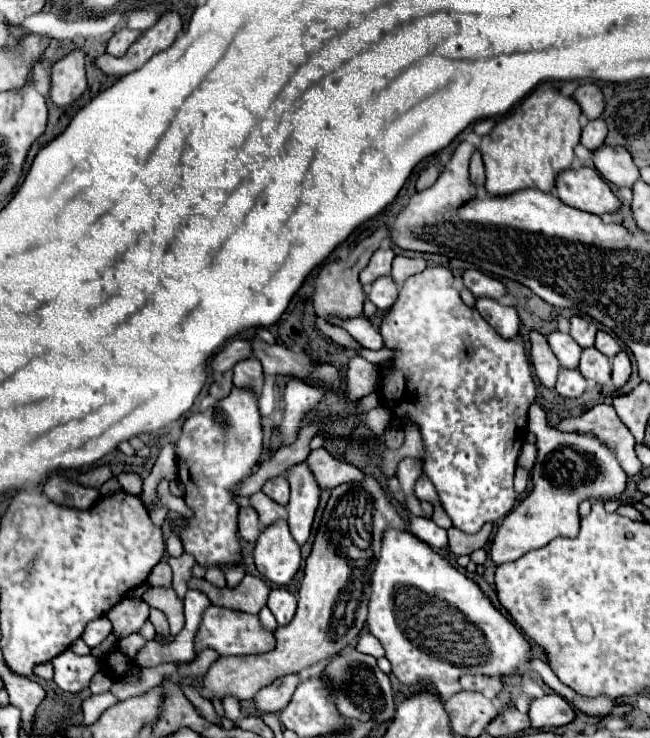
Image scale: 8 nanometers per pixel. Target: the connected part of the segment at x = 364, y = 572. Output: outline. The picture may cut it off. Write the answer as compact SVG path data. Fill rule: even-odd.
M364 476L362 484L340 484L332 490L330 500L326 504L326 514L340 514L340 552L336 552L336 546L330 542L330 538L326 536L326 526L320 526L312 552L306 558L306 566L304 566L304 578L302 578L302 586L298 592L298 610L296 616L292 618L290 624L286 626L278 626L276 628L276 648L272 652L266 654L258 654L258 656L244 656L244 658L236 658L236 656L218 656L216 662L208 668L208 672L196 682L194 678L186 676L178 676L174 674L172 680L178 686L198 686L200 696L206 700L224 700L226 696L234 696L236 700L252 700L254 694L272 684L276 678L288 676L288 674L298 674L304 668L330 658L334 654L338 654L340 650L344 650L348 644L354 644L364 628L366 622L366 608L368 608L368 600L370 600L370 574L376 566L376 560L380 556L380 540L382 540L382 532L384 528L396 528L396 530L406 530L408 524L400 518L400 514L396 512L396 508L388 502L380 482L372 476Z

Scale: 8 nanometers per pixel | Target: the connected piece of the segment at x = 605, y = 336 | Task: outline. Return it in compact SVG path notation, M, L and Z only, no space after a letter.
M598 330L598 334L596 334L596 348L600 352L604 352L608 358L612 358L612 356L616 356L616 352L620 352L620 344L604 330Z

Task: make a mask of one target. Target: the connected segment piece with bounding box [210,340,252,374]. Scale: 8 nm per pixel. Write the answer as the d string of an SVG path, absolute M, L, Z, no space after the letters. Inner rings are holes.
M232 340L214 356L214 360L210 364L210 370L214 374L222 374L226 370L232 370L238 360L244 360L248 356L252 356L250 342L248 340Z

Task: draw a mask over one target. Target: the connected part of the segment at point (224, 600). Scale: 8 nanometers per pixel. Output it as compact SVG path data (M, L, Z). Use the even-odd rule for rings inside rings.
M246 574L242 582L234 588L228 588L228 586L216 588L204 578L202 580L190 578L188 588L204 592L210 598L210 602L216 606L224 606L224 608L232 608L232 610L240 610L248 614L258 614L266 606L268 594L272 590L266 580L258 576L250 576L250 574Z

